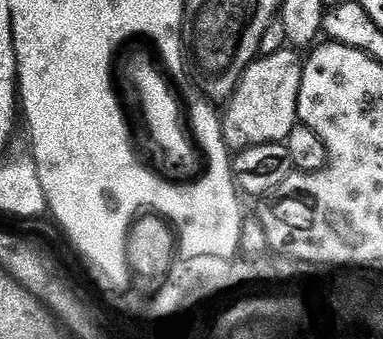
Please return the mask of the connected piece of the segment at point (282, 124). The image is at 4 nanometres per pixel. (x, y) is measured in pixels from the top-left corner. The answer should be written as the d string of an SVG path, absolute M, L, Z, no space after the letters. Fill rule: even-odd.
M285 49L252 60L244 70L236 90L227 100L228 112L222 115L224 140L233 152L245 151L254 145L284 143L290 129L294 129L299 120L298 97L302 85L305 56L299 50Z

